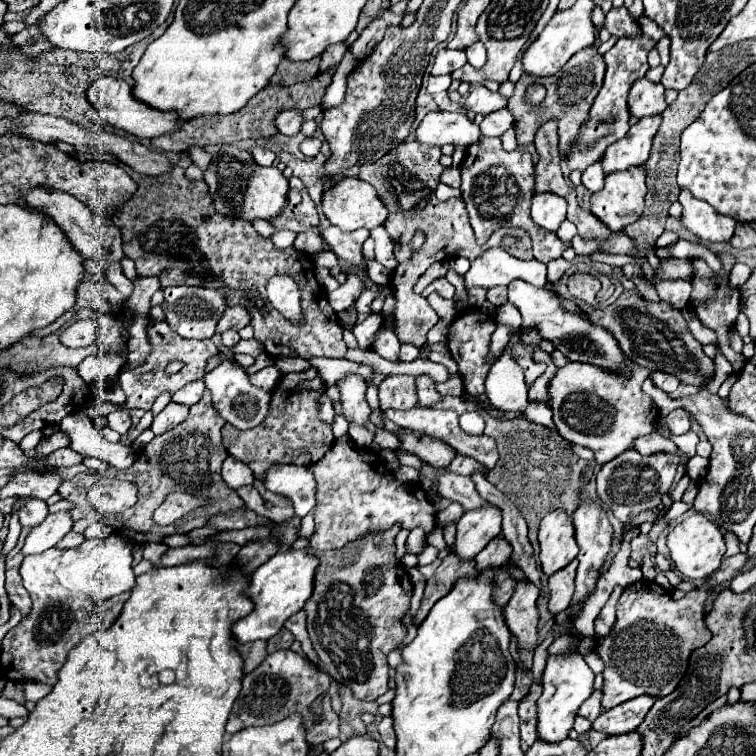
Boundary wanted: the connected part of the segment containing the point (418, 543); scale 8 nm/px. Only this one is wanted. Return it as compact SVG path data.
M420 528L411 530L406 541L406 552L418 555L423 549L425 540L426 535L423 530L420 530Z

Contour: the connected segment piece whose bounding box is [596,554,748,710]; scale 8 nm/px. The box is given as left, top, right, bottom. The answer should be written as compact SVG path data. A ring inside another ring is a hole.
M736 554L736 556L726 556L718 568L718 572L712 572L702 588L690 590L682 600L674 600L670 596L668 590L664 590L662 586L658 586L654 580L638 580L634 584L630 584L628 588L624 588L618 606L616 606L616 624L610 630L610 634L606 638L602 638L600 642L596 642L596 652L604 662L604 690L602 690L602 708L610 710L626 700L632 700L636 696L648 694L648 696L666 696L670 692L674 692L674 688L678 686L678 682L682 680L684 672L686 672L686 664L690 660L690 652L694 652L694 648L700 648L702 644L706 644L710 640L710 630L704 624L704 616L706 616L706 600L708 596L718 590L722 584L728 584L738 572L744 570L744 566L748 564L748 556L746 554Z

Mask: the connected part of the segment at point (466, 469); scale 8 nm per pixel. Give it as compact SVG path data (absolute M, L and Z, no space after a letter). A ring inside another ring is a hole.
M456 456L454 462L450 464L450 470L456 472L456 474L462 474L462 476L472 476L472 474L476 474L476 472L488 476L488 470L486 470L486 468L482 468L476 460L466 458L466 456Z

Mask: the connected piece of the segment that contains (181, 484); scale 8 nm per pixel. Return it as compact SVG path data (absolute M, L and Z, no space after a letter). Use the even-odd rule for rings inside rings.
M206 390L202 400L190 408L188 418L170 432L156 436L144 448L144 452L138 452L136 462L128 470L110 468L108 472L104 472L104 476L108 478L128 480L138 486L138 502L122 514L110 514L110 516L104 514L104 522L122 536L126 536L130 542L146 544L146 542L162 542L170 534L188 534L196 528L206 526L208 520L216 514L226 514L230 510L246 508L242 498L234 490L230 490L220 476L220 466L228 456L226 448L222 446L222 436L220 436L222 426L224 420L212 408L212 398L210 392ZM170 492L198 492L206 498L210 496L210 504L194 510L194 516L186 516L172 526L156 526L152 522L152 514L164 502L164 496L168 496Z

